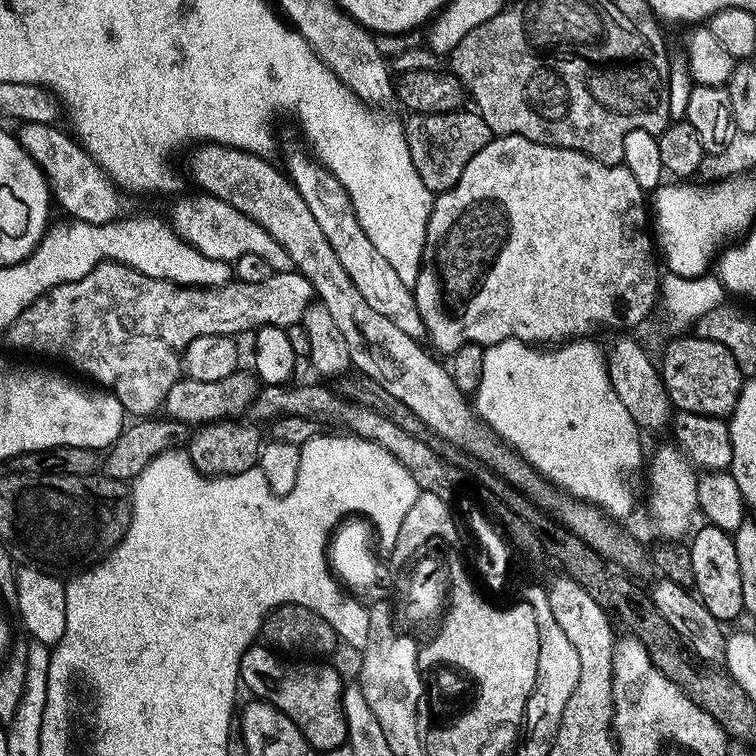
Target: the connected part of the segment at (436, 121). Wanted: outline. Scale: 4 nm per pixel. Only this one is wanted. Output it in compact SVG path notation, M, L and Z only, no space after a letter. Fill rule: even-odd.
M475 110L413 112L407 118L403 121L404 137L406 146L410 146L410 158L414 158L413 168L434 194L453 188L458 178L462 178L462 170L466 170L470 158L494 139L490 126L486 126Z

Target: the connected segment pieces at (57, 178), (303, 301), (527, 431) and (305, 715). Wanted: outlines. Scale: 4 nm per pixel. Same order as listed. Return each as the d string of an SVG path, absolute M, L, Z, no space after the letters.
M30 121L21 123L20 132L18 131L20 145L26 150L26 154L30 154L30 158L34 158L48 180L51 199L55 203L57 200L68 211L65 213L71 219L82 220L87 224L111 224L112 221L121 219L125 215L125 193L84 149L79 139L73 138L67 131L64 133L58 127L55 123Z
M104 260L98 266L94 266L94 270L90 270L90 274L86 274L82 278L78 278L69 284L59 284L50 289L46 295L40 296L34 302L30 302L30 306L26 306L26 310L22 310L22 314L18 314L18 318L14 318L14 322L8 327L6 339L12 348L17 348L20 352L33 352L36 356L53 356L54 359L64 359L66 363L73 364L79 375L93 376L95 383L99 387L113 392L118 398L118 402L122 402L125 413L132 418L148 418L153 414L161 411L164 403L164 395L170 390L170 386L174 386L176 380L182 376L182 357L186 346L190 346L190 342L194 338L202 338L203 336L230 336L235 337L236 332L248 332L258 328L265 328L268 324L275 328L287 329L291 324L299 324L303 321L304 311L307 310L314 302L314 293L312 284L301 272L295 270L291 272L277 272L261 284L241 284L239 282L229 282L219 286L189 286L186 284L175 284L169 280L159 280L158 278L150 278L146 274L142 274L138 270L128 268L124 264L118 263L116 260Z
M592 338L569 340L561 343L559 346L549 347L552 348L549 352L543 352L540 348L543 347L533 346L531 343L522 340L503 340L497 344L490 344L485 347L484 357L482 358L482 382L474 394L474 411L477 417L505 445L510 446L516 455L524 457L531 468L539 473L539 475L541 472L550 483L557 484L560 488L565 488L568 491L567 495L571 499L593 504L599 511L604 512L606 516L614 520L628 517L634 506L632 484L628 481L628 475L640 464L640 436L642 437L642 430L636 425L634 418L630 418L630 410L626 410L626 406L622 406L618 394L614 392L614 386L608 377L608 362L605 349L603 347L600 349L592 341Z
M257 642L242 654L240 663L240 682L246 689L252 691L251 695L257 700L266 700L273 704L302 734L308 739L308 745L316 749L317 753L327 754L335 748L345 747L348 738L348 722L344 717L342 697L346 687L345 681L340 681L340 676L328 665L328 662L293 662L283 655L277 654L273 649Z

